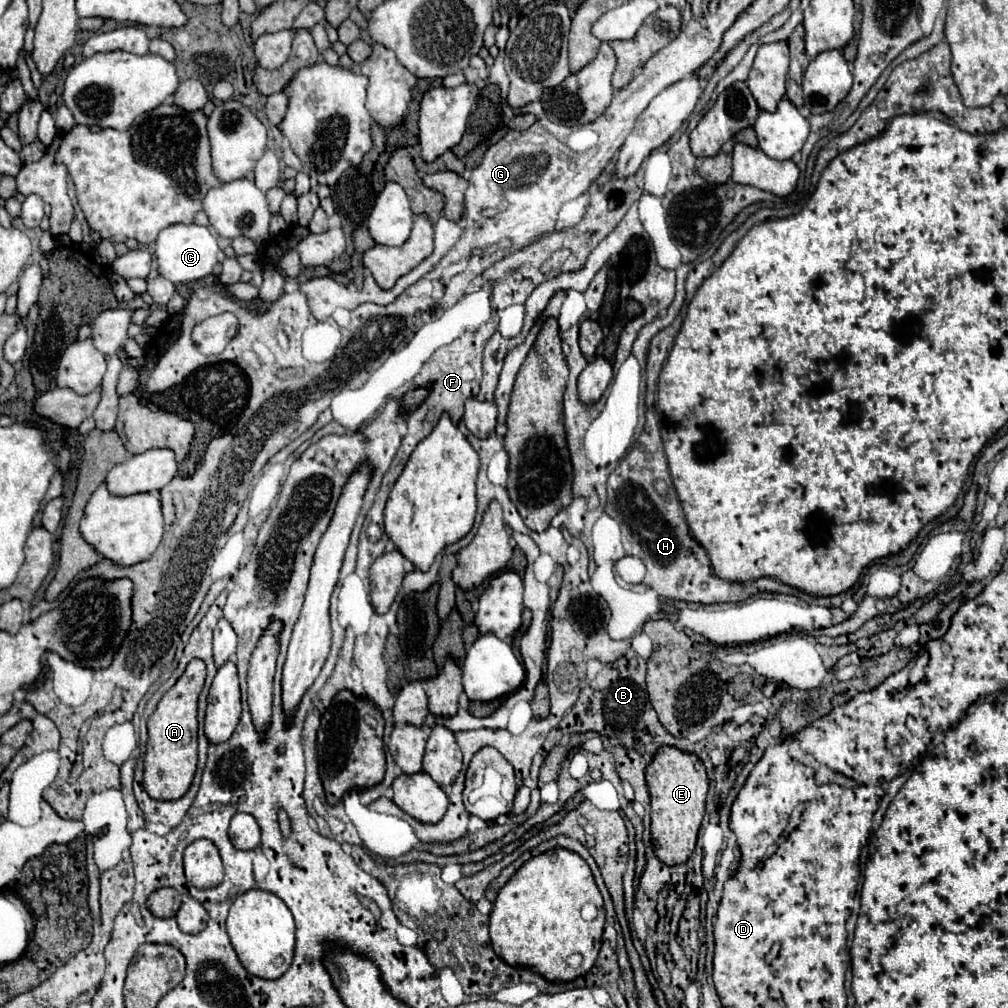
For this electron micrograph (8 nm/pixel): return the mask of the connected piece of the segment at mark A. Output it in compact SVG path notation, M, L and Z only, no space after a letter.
M191 660L183 676L167 690L157 704L157 710L149 716L149 740L145 752L145 778L143 786L155 800L177 800L181 798L195 776L197 766L197 698L205 682L203 660Z

